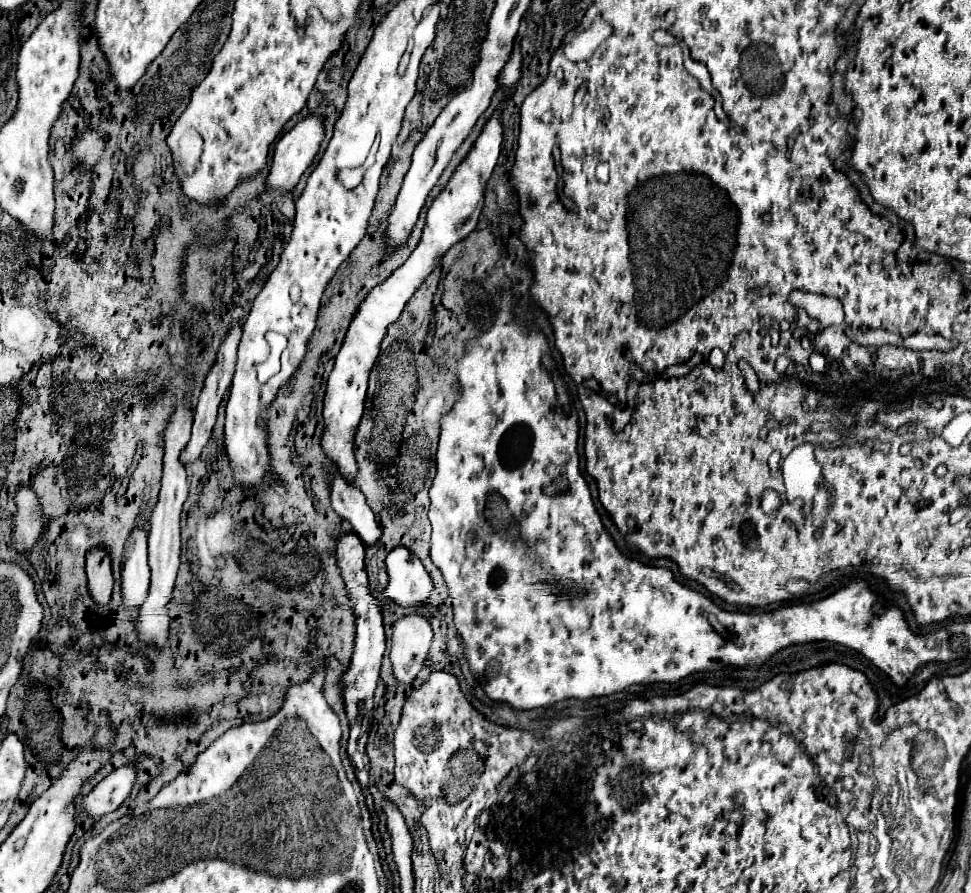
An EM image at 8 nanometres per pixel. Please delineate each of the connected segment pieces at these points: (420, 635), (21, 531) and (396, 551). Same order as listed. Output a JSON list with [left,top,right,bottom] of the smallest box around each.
[[390,615,432,685],[12,487,42,551],[384,545,434,607]]

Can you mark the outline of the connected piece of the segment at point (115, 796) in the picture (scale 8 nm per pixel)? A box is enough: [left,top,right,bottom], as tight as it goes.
[78,765,138,817]

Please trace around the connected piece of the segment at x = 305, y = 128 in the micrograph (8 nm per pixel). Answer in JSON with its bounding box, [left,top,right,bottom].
[266,115,324,193]

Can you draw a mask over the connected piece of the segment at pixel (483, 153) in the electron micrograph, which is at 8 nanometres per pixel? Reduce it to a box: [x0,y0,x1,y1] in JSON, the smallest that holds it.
[322,113,502,483]

